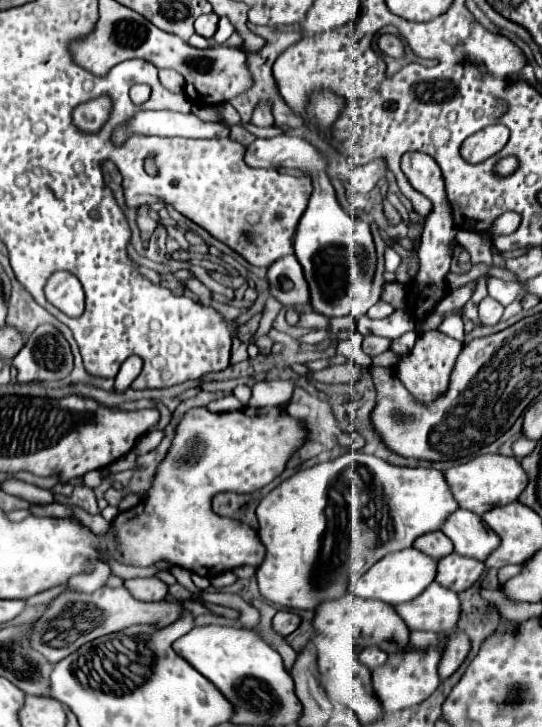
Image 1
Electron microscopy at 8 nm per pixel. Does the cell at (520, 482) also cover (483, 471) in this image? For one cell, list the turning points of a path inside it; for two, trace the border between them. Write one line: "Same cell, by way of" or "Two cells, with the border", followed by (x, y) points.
Same cell, by way of (503, 475)

